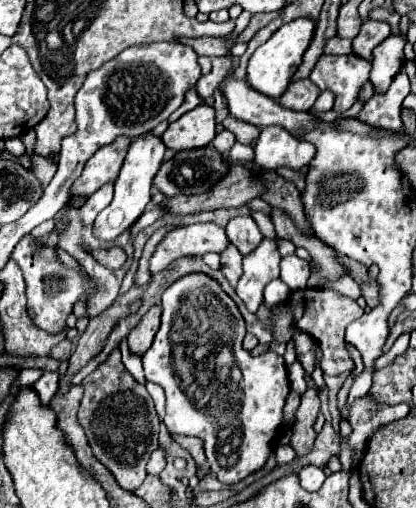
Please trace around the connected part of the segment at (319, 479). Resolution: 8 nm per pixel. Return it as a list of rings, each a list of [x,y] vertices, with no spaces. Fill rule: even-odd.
[[[305,466],[305,468],[301,470],[301,474],[299,474],[299,482],[301,482],[301,486],[303,486],[307,492],[315,492],[315,490],[319,490],[319,488],[323,486],[325,474],[323,474],[323,470],[317,468],[317,466]]]

